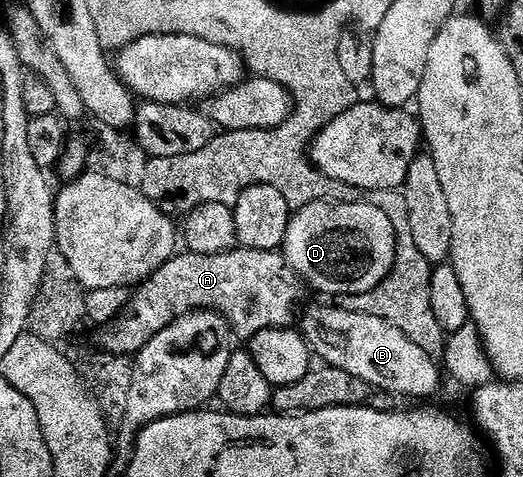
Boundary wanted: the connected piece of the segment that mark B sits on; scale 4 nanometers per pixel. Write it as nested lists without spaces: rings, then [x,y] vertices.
[[[332,308],[303,309],[298,328],[304,341],[329,368],[346,370],[354,378],[362,378],[373,390],[397,392],[400,396],[432,396],[440,388],[442,368],[420,344],[404,333],[403,327],[390,326],[382,317],[358,314]]]

